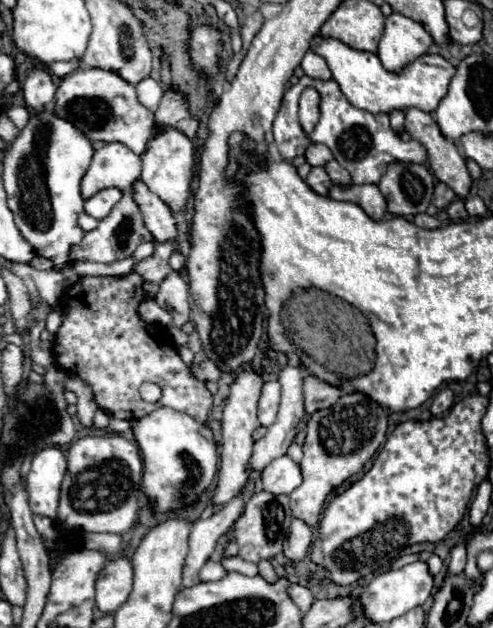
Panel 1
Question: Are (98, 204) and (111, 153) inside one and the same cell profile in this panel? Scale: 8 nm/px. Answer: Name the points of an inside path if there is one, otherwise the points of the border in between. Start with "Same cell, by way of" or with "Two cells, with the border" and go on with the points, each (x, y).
Two cells, with the border (84, 200), (90, 199), (91, 197), (93, 197), (93, 195), (96, 195), (99, 191), (102, 191), (103, 189), (116, 187), (119, 188), (122, 192)

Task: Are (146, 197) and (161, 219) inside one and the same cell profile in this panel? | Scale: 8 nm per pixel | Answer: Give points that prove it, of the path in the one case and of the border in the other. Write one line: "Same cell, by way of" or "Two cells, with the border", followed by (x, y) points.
Same cell, by way of (154, 199)

